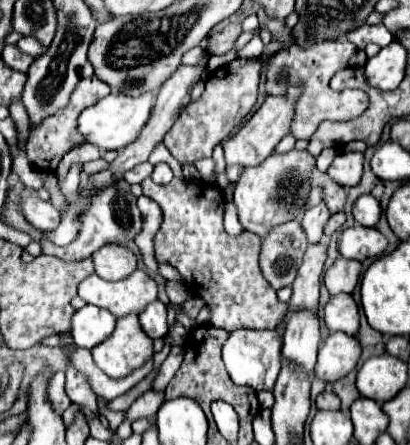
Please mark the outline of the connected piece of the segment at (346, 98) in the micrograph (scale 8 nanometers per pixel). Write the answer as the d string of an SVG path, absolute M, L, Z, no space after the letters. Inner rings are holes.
M323 41L311 47L299 47L291 45L285 51L279 51L269 59L267 65L267 81L265 81L265 93L267 95L283 95L285 85L277 81L277 75L281 71L287 73L287 85L297 85L301 87L301 95L295 101L295 115L291 121L291 135L295 139L309 139L317 125L323 119L329 121L347 121L357 115L361 115L369 103L367 95L363 91L351 91L351 93L339 93L330 87L330 80L339 69L347 67L349 57L355 53L355 45L349 41Z

